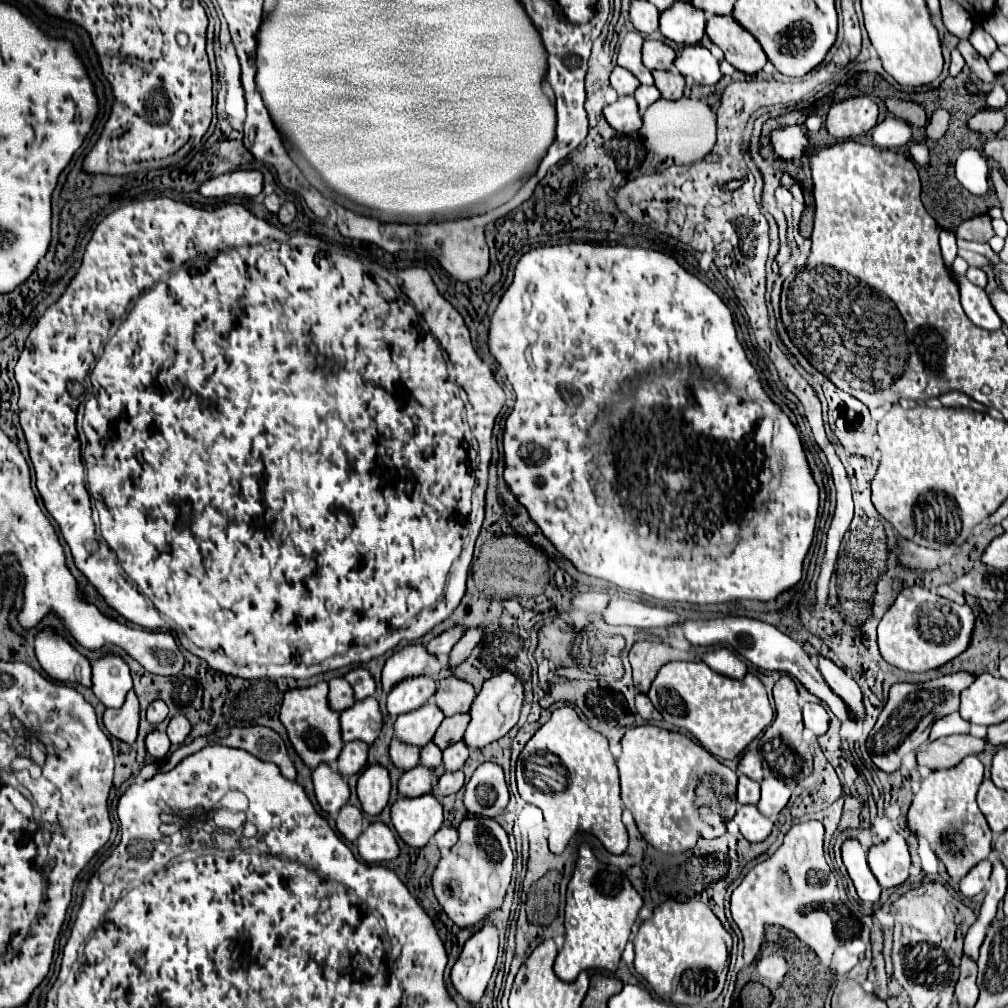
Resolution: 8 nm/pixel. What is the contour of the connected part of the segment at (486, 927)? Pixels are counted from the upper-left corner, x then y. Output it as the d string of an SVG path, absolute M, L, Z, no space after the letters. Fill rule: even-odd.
M488 919L488 923L482 923L472 933L452 967L452 985L470 1003L476 1003L482 997L490 981L498 957L498 941L498 929L494 921Z

